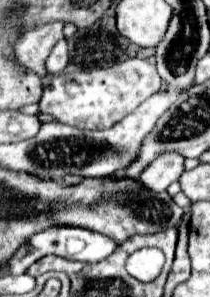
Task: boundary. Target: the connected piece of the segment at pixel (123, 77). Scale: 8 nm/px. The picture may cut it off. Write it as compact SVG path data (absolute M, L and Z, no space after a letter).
M127 58L123 62L112 60L82 72L53 76L51 84L43 90L39 108L43 114L53 116L61 124L87 130L103 130L121 122L159 88L161 78L151 62L141 58Z

